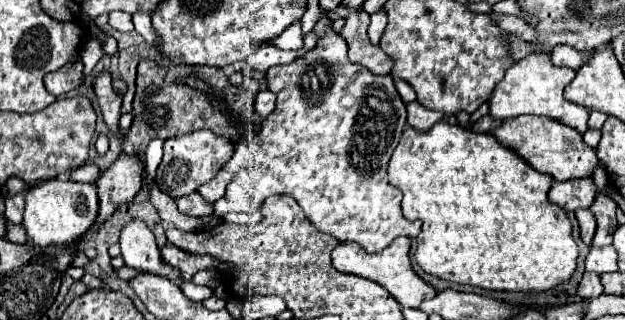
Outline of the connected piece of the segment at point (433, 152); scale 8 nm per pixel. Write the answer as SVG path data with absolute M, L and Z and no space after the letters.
M443 120L433 124L427 132L419 132L413 126L405 126L405 130L403 130L403 134L399 138L399 144L397 144L397 148L395 148L395 152L393 152L391 160L389 160L387 174L389 174L389 184L399 188L401 194L403 194L403 200L401 200L403 216L407 220L421 220L423 222L423 230L417 236L415 258L417 258L419 266L425 272L429 272L433 276L439 276L443 280L451 280L451 282L457 282L457 284L479 286L479 288L485 288L485 290L525 290L525 292L549 290L549 288L569 280L571 274L575 272L577 244L575 244L575 240L571 236L571 222L569 222L565 210L555 206L555 204L551 204L549 198L547 198L547 192L549 192L549 188L553 184L551 176L541 174L535 168L531 168L521 156L513 154L511 148L503 146L501 142L497 142L497 138L493 138L493 136L479 136L479 134L471 132L469 128L461 128L457 124L447 124Z

